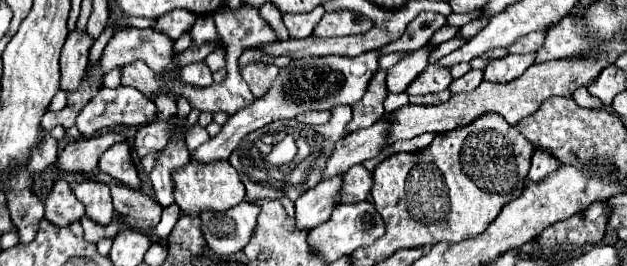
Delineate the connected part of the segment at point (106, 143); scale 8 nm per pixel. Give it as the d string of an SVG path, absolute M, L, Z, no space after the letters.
M107 132L107 134L93 136L93 138L83 138L83 140L69 142L59 152L59 158L57 158L55 166L59 170L65 170L65 172L91 172L93 168L97 168L97 162L101 158L101 154L105 150L109 150L113 144L123 142L123 140L125 140L125 134Z

